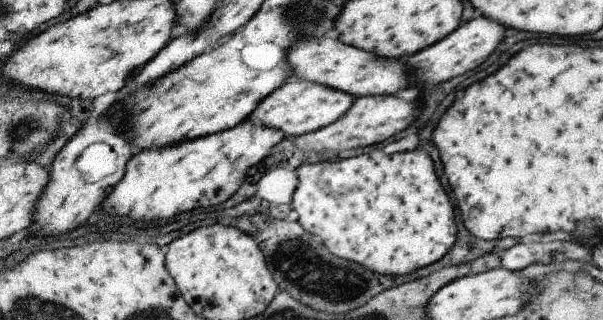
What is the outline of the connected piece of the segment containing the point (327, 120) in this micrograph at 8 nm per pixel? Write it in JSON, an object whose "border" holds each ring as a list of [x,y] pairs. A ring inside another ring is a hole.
{"border":[[[292,77],[284,85],[280,85],[274,93],[264,97],[249,118],[262,126],[281,130],[284,136],[300,137],[338,121],[355,101],[356,98],[347,92]]]}

